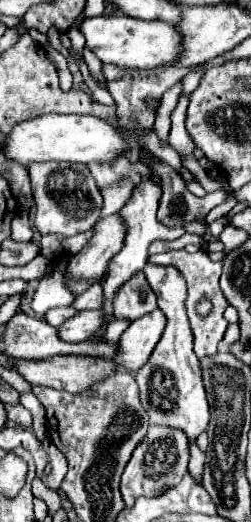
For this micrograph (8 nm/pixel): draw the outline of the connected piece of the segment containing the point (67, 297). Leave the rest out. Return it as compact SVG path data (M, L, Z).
M47 273L41 281L39 287L33 295L31 301L31 309L39 315L43 315L45 311L49 311L51 307L63 307L63 305L71 305L73 293L65 287L63 283L63 273Z

